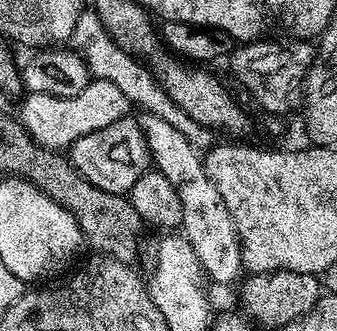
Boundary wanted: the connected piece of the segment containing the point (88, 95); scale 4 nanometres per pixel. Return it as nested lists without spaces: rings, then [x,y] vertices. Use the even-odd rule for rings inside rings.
[[[92,78],[78,96],[49,96],[42,93],[27,93],[18,113],[19,121],[37,145],[45,150],[63,151],[71,148],[82,136],[89,132],[98,132],[98,128],[106,128],[106,124],[114,124],[114,120],[129,117],[130,104],[126,95],[110,80]]]

